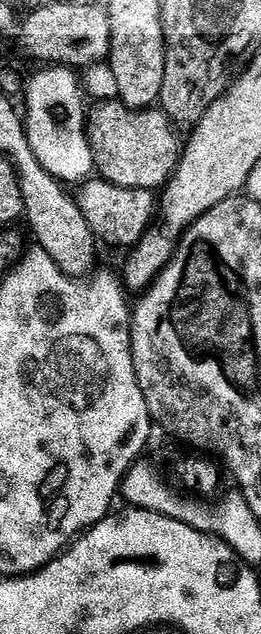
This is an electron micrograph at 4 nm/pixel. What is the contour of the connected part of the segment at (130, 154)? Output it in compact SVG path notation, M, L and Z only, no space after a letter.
M119 99L111 100L93 109L91 106L86 117L95 172L111 185L123 189L163 190L180 166L181 134L159 107L137 111L128 109Z

